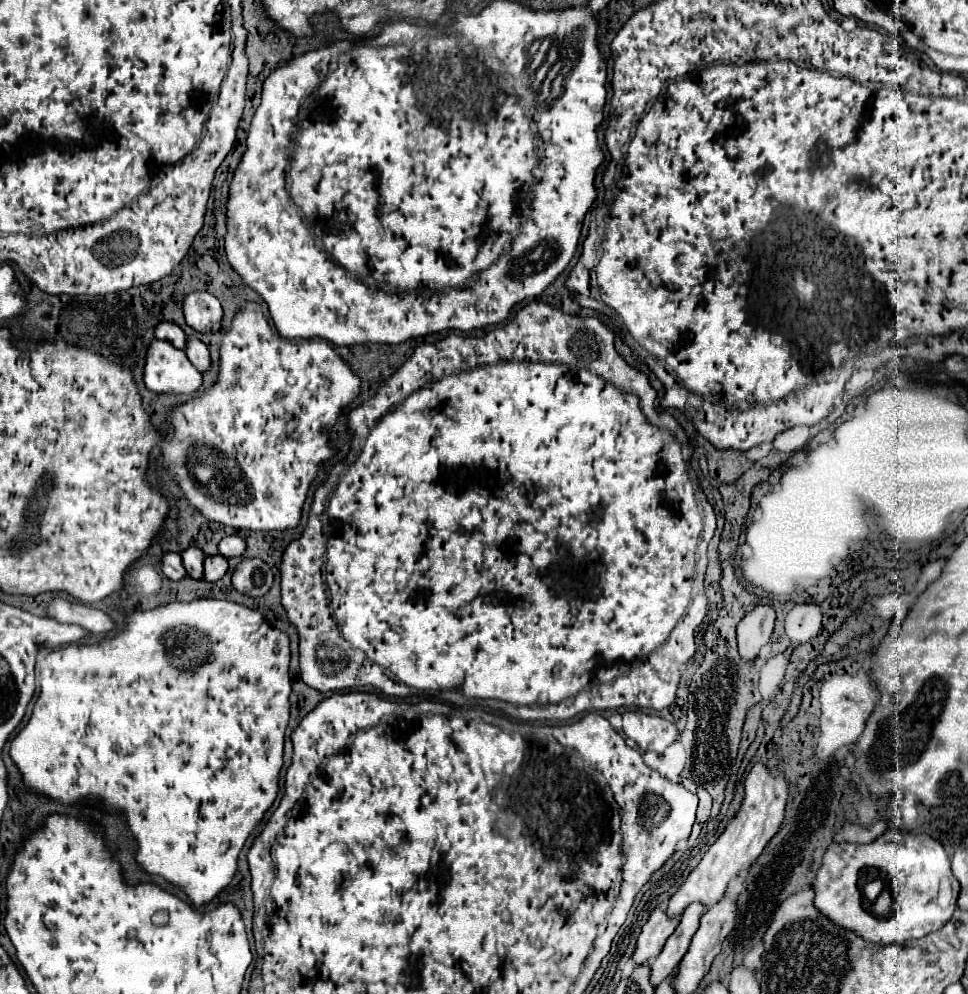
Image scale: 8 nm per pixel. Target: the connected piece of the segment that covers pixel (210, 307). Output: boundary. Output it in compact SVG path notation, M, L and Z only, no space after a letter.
M206 291L190 293L184 301L184 317L188 327L198 333L218 333L222 327L220 301Z

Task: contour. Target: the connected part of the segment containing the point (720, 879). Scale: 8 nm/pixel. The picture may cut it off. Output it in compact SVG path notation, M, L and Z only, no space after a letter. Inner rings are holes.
M756 761L744 781L744 799L738 813L726 823L724 833L710 845L702 861L690 871L688 879L670 897L666 913L670 917L682 915L684 909L694 901L704 903L704 907L714 905L724 895L728 883L738 875L738 871L748 867L754 859L758 859L762 849L776 835L780 823L784 821L786 799L788 799L788 781L784 777L784 771L776 767L776 773L772 773L764 761Z

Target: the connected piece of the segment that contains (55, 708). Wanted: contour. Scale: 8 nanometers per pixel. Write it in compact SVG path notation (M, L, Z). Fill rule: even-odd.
M194 599L190 603L168 603L168 605L162 605L162 607L156 607L152 611L140 611L140 613L134 613L128 617L128 625L126 629L116 635L114 639L110 641L104 641L102 645L68 645L68 647L60 647L60 649L54 649L46 655L44 663L42 663L42 669L40 669L40 695L34 703L34 711L32 711L32 717L28 721L28 725L16 735L16 739L12 741L10 745L10 757L14 759L14 763L18 765L18 769L22 771L24 775L24 783L28 789L34 789L38 793L44 793L48 797L52 797L54 801L60 801L60 803L76 803L76 801L82 801L84 797L102 797L106 799L110 805L114 805L116 809L124 809L126 813L126 821L128 821L128 827L132 831L132 835L136 837L138 841L138 853L136 853L136 859L138 863L148 871L148 873L154 873L154 875L162 875L166 877L168 881L180 885L186 895L190 897L190 901L200 907L204 903L208 903L214 895L218 895L234 877L236 873L236 861L238 861L238 853L242 851L242 845L244 841L248 839L250 831L260 823L260 819L264 817L264 813L270 809L270 805L274 803L276 795L278 795L278 773L280 773L280 767L282 767L282 747L284 747L284 731L288 727L288 719L290 719L290 677L288 677L288 663L290 663L290 641L288 641L288 635L274 629L272 625L268 625L268 621L262 617L262 613L258 611L252 611L244 605L238 605L238 603L232 603L232 601L220 601L220 599Z

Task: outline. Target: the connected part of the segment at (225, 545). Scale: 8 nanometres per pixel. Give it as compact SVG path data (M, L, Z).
M230 535L220 541L218 549L220 549L222 557L242 557L246 551L246 541L238 535Z

